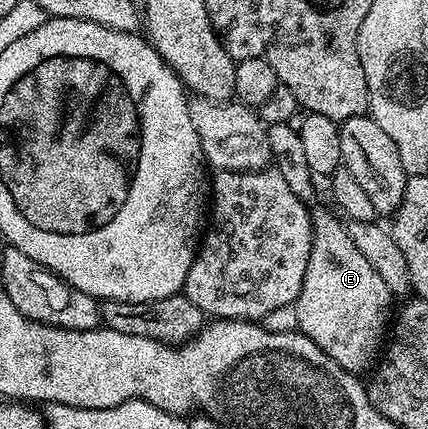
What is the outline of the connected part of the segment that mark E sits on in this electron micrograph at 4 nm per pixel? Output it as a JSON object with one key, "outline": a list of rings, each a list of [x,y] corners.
{"outline":[[[314,206],[311,214],[311,257],[307,257],[303,289],[295,304],[299,313],[298,328],[311,337],[327,357],[343,365],[343,369],[354,373],[368,372],[382,354],[391,323],[389,306],[395,303],[394,296],[390,295],[383,277],[375,273],[367,257],[359,253],[344,222],[341,224],[325,207]]]}

